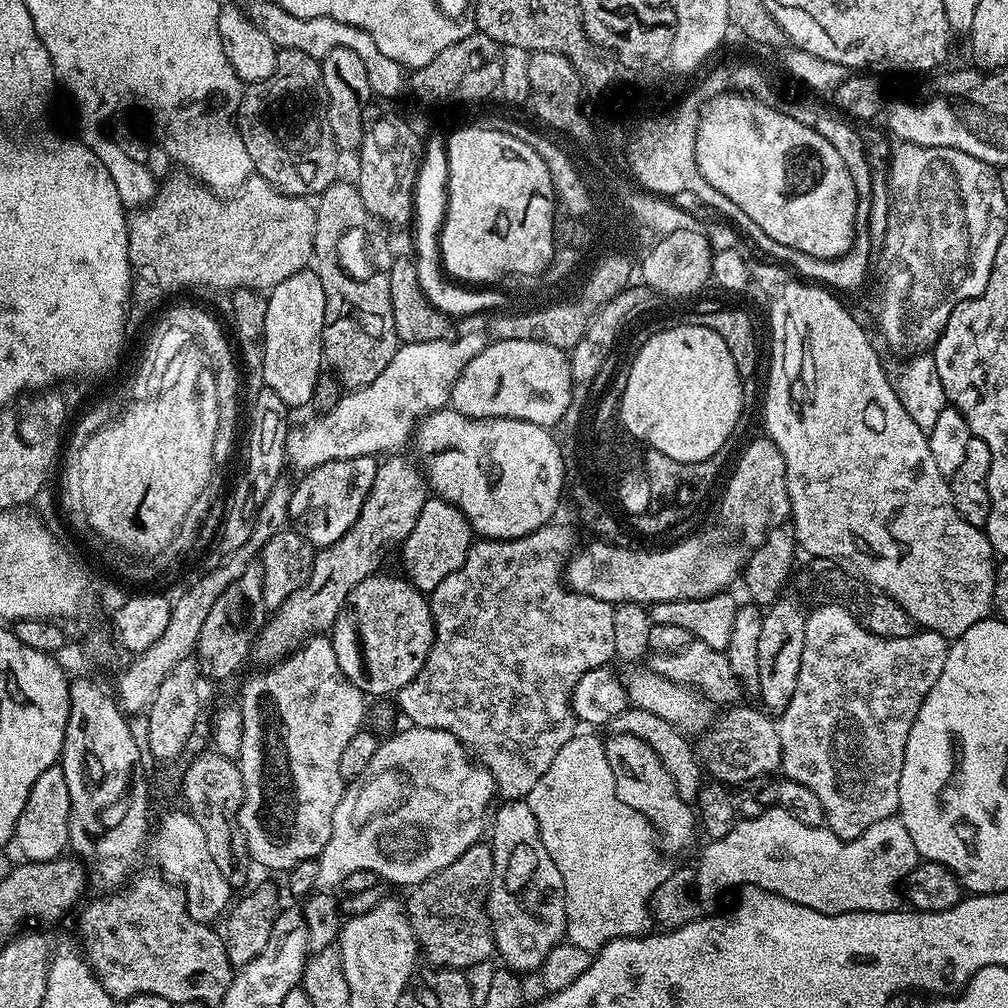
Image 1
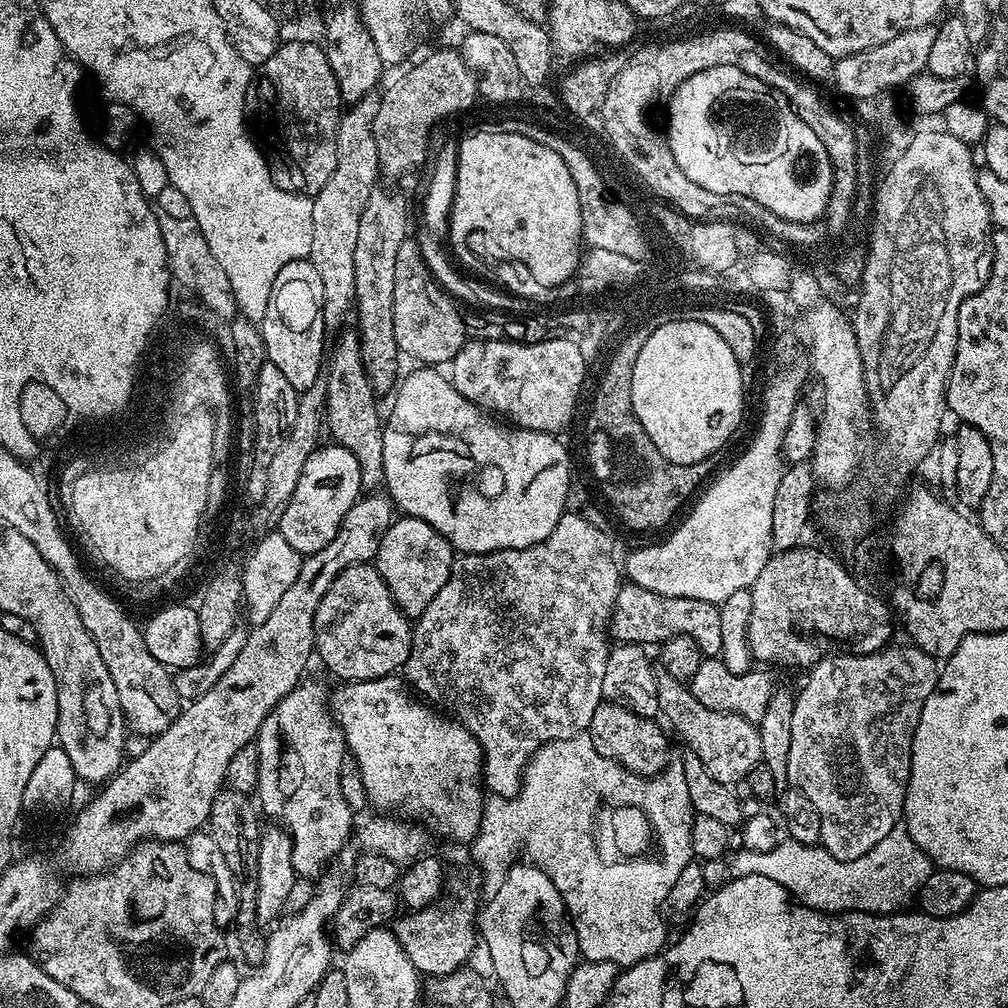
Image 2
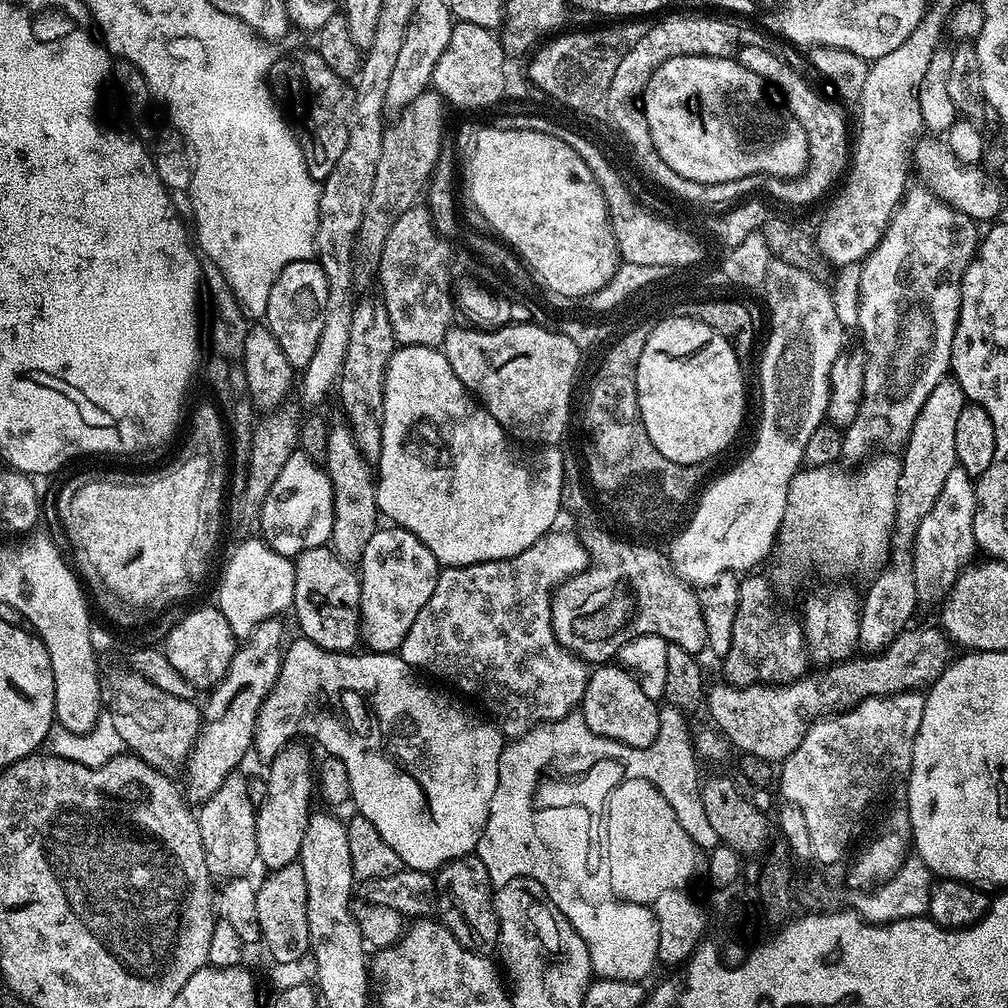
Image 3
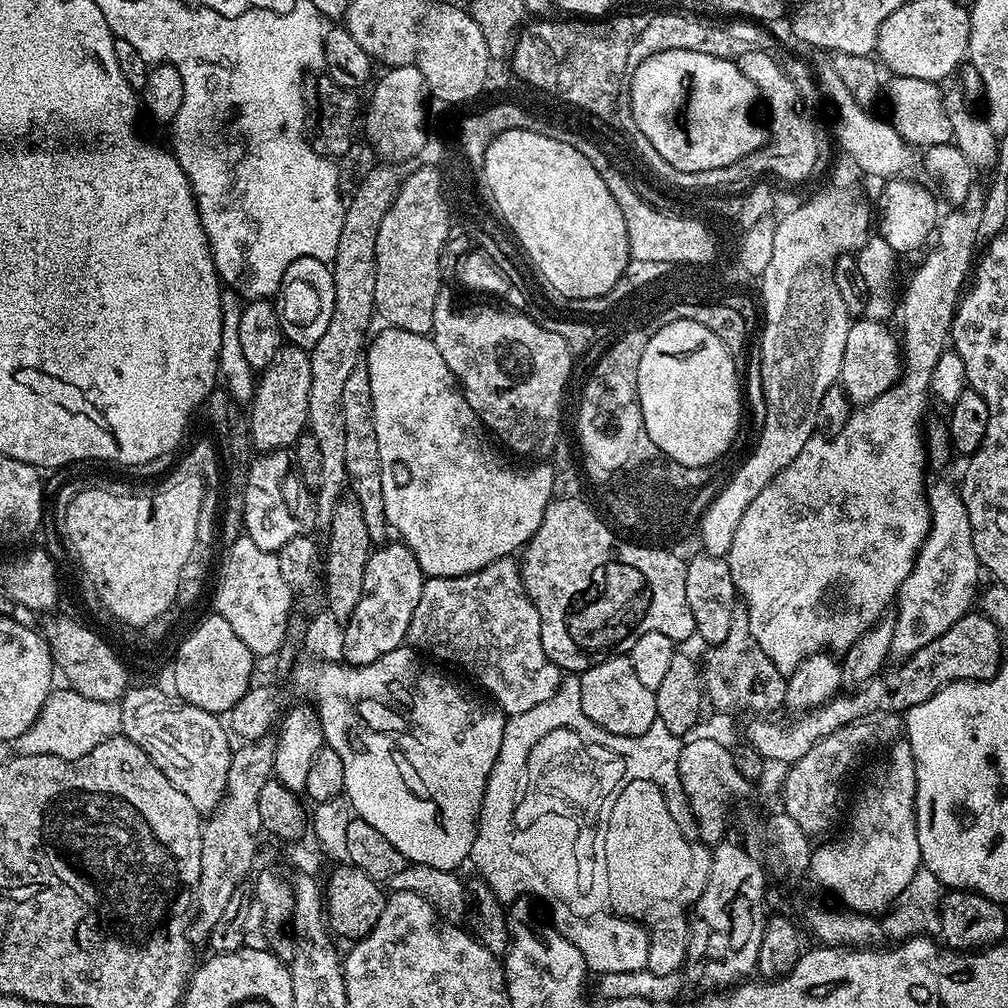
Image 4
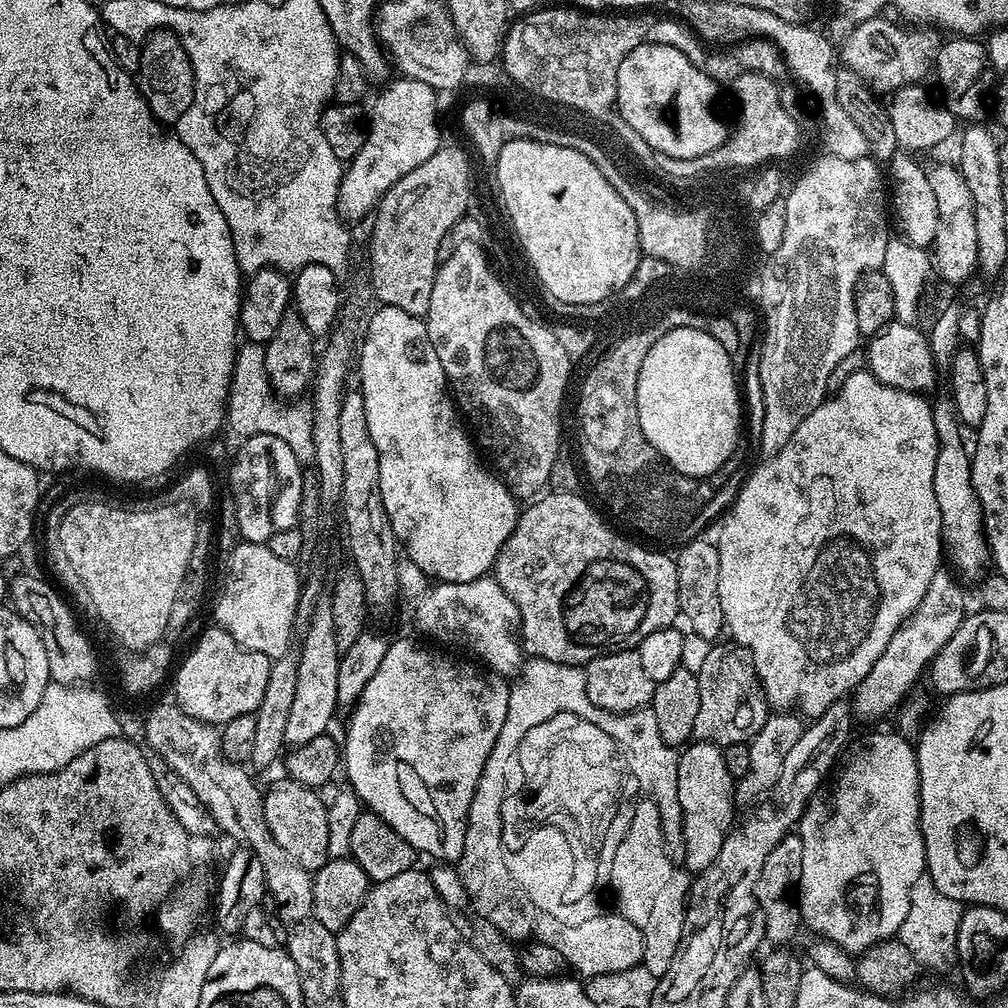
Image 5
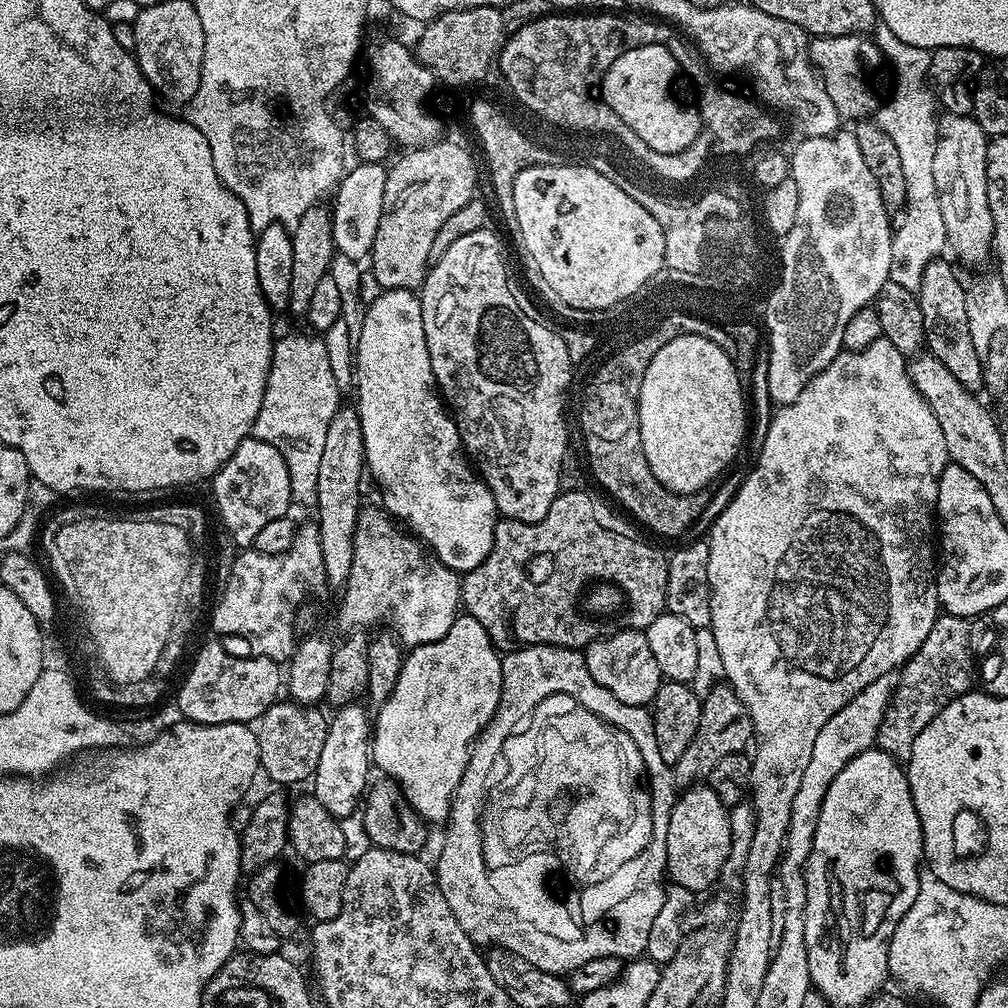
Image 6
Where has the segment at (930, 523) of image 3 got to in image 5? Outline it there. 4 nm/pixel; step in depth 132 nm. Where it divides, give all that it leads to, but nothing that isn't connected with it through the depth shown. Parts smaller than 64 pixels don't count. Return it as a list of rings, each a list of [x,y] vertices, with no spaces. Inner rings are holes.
[[[936,572],[922,602],[918,602],[910,618],[897,630],[894,638],[886,642],[882,658],[878,658],[878,662],[870,666],[870,674],[866,674],[866,678],[862,678],[862,682],[854,689],[850,703],[857,717],[865,716],[868,720],[876,720],[879,716],[886,715],[892,707],[895,709],[909,695],[908,690],[912,683],[925,673],[932,659],[942,650],[942,646],[946,646],[946,642],[954,638],[954,630],[958,630],[964,620],[966,609],[961,583],[950,572],[946,572]]]

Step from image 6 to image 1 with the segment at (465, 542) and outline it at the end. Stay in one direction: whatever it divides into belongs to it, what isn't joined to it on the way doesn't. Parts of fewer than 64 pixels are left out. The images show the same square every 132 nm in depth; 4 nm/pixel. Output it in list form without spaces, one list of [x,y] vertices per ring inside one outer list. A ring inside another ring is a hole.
[[[437,410],[428,413],[419,421],[418,427],[414,432],[414,444],[422,455],[428,456],[428,461],[422,464],[423,471],[426,473],[426,484],[429,489],[439,499],[447,500],[453,504],[468,520],[468,525],[472,527],[473,533],[477,537],[485,540],[517,540],[531,532],[537,532],[545,524],[553,519],[556,507],[560,504],[560,495],[566,492],[566,456],[560,453],[560,448],[556,445],[556,440],[552,437],[553,433],[547,428],[531,424],[525,420],[511,420],[510,418],[494,417],[493,420],[475,420],[472,416],[464,416],[455,410]]]

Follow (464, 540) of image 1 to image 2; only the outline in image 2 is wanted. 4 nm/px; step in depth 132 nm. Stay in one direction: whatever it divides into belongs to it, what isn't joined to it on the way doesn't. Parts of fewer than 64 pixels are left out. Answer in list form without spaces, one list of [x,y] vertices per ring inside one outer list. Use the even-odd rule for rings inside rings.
[[[401,515],[393,519],[392,524],[382,534],[382,542],[376,551],[374,567],[386,582],[394,602],[401,612],[409,618],[418,618],[434,602],[434,594],[446,586],[446,578],[450,578],[454,563],[452,543],[434,526],[422,522],[413,516]]]

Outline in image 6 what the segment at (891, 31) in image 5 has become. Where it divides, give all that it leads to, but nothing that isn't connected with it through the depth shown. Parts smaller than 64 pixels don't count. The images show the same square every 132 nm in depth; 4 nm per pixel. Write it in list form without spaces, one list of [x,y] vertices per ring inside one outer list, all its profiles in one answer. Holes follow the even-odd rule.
[[[840,35],[818,36],[809,43],[808,56],[816,71],[824,77],[827,94],[834,102],[835,109],[843,121],[856,122],[871,117],[880,105],[879,98],[870,88],[867,80],[866,65],[878,65],[882,62],[881,47],[868,40],[866,36]]]

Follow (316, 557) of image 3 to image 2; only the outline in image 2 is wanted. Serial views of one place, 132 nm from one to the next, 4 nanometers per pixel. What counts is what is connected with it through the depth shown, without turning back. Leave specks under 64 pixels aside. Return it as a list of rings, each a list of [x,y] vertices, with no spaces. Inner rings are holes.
[[[371,563],[352,564],[334,582],[330,590],[322,594],[318,610],[314,614],[314,634],[316,635],[315,655],[337,676],[337,681],[373,680],[399,673],[412,649],[413,625],[409,617],[401,612],[394,602],[386,582]]]

